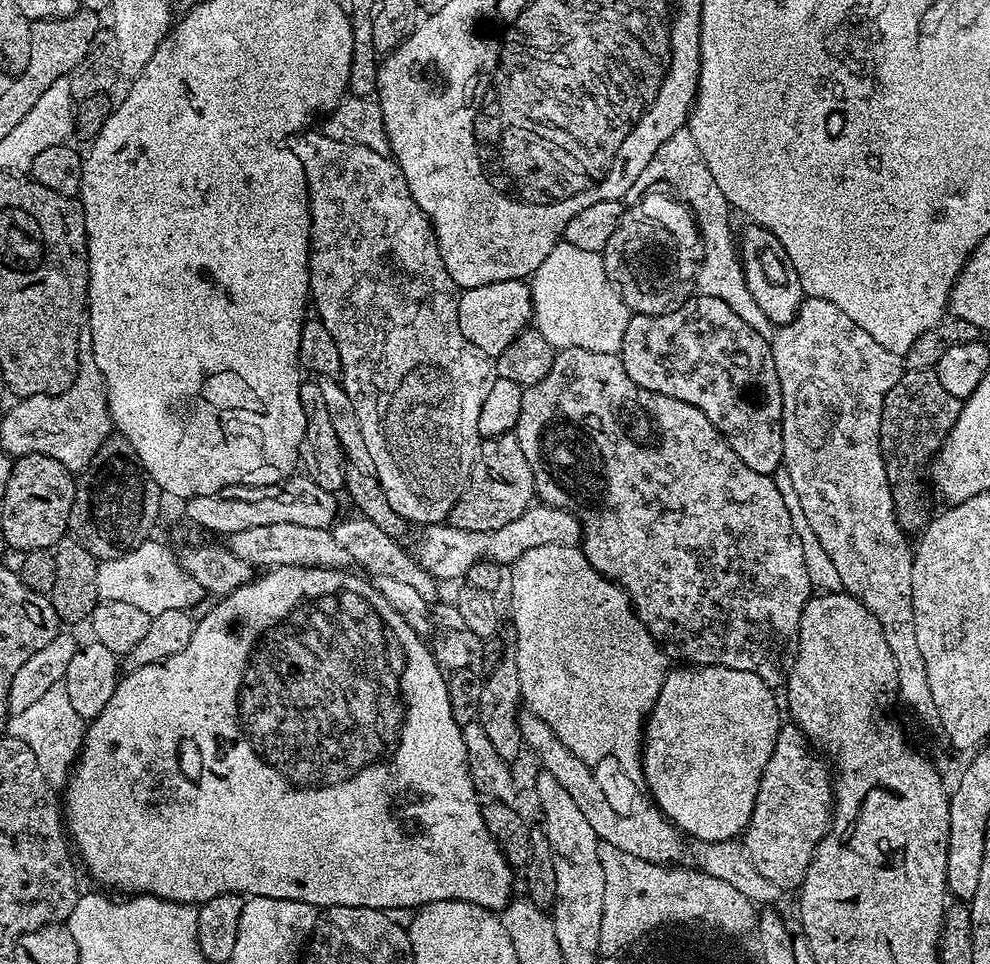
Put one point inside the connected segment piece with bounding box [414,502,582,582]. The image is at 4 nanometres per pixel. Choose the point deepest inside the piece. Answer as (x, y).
(445, 552)

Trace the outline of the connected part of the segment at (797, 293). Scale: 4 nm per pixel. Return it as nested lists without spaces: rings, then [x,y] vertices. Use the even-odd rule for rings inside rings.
[[[749,223],[747,227],[748,229],[738,236],[738,259],[744,271],[746,286],[750,286],[754,302],[758,302],[762,314],[766,314],[766,318],[770,318],[774,326],[789,324],[800,308],[800,303],[806,299],[802,282],[798,282],[794,266],[790,266],[783,250],[772,239],[768,229],[754,223]]]

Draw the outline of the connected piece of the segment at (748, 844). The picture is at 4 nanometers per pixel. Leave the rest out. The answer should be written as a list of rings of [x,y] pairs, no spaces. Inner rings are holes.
[[[781,723],[776,749],[770,762],[766,762],[754,810],[742,833],[742,843],[750,862],[754,862],[754,870],[782,890],[796,890],[804,883],[812,855],[832,822],[834,780],[829,765],[816,755],[817,749],[798,725]]]

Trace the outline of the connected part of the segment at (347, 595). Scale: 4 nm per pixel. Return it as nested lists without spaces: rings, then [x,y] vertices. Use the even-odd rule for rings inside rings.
[[[282,566],[269,568],[263,574],[234,590],[230,595],[217,599],[214,610],[201,620],[196,621],[194,638],[186,645],[186,650],[178,650],[170,658],[157,664],[142,666],[138,670],[121,675],[116,682],[116,689],[106,703],[105,709],[90,720],[84,733],[84,744],[80,747],[80,759],[77,760],[72,775],[62,792],[62,819],[66,825],[67,835],[74,845],[75,855],[79,863],[88,867],[88,872],[100,884],[108,888],[117,888],[120,894],[143,894],[157,896],[163,900],[173,900],[179,904],[199,906],[210,898],[221,896],[227,892],[237,893],[245,898],[249,896],[265,896],[266,898],[290,898],[298,902],[312,904],[317,910],[333,908],[334,906],[362,906],[363,908],[409,908],[415,910],[430,902],[439,900],[465,900],[483,908],[503,910],[509,900],[513,899],[512,875],[514,869],[502,850],[494,842],[490,830],[486,830],[486,822],[482,818],[480,808],[481,797],[472,784],[470,770],[467,766],[465,743],[460,733],[461,725],[454,722],[454,714],[450,714],[450,694],[445,673],[436,665],[429,645],[416,637],[416,632],[400,617],[400,608],[390,606],[382,594],[372,584],[371,579],[363,575],[355,576],[355,571],[339,568],[299,568],[298,566]]]

